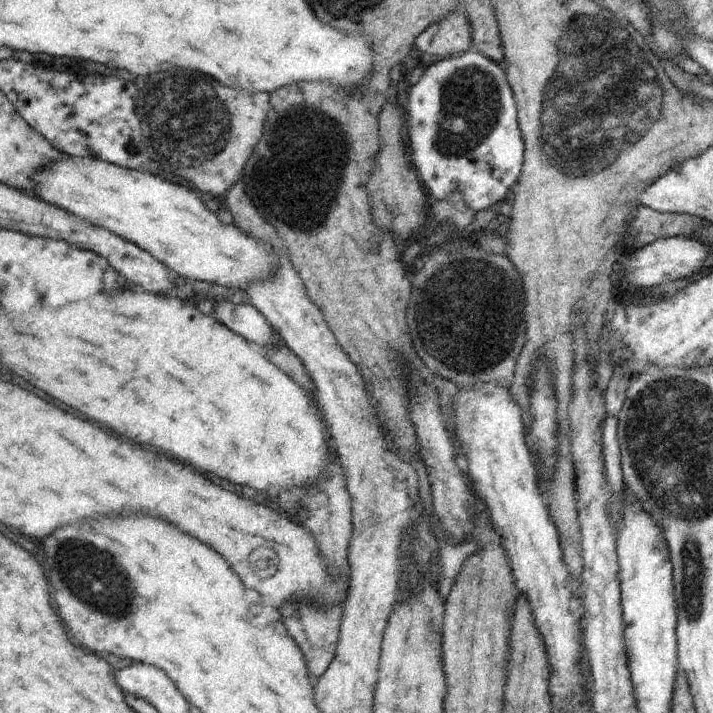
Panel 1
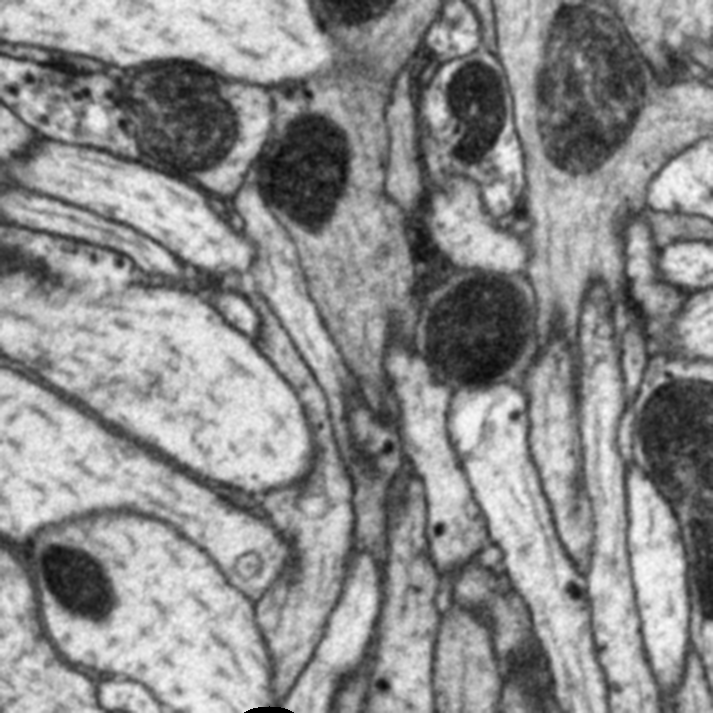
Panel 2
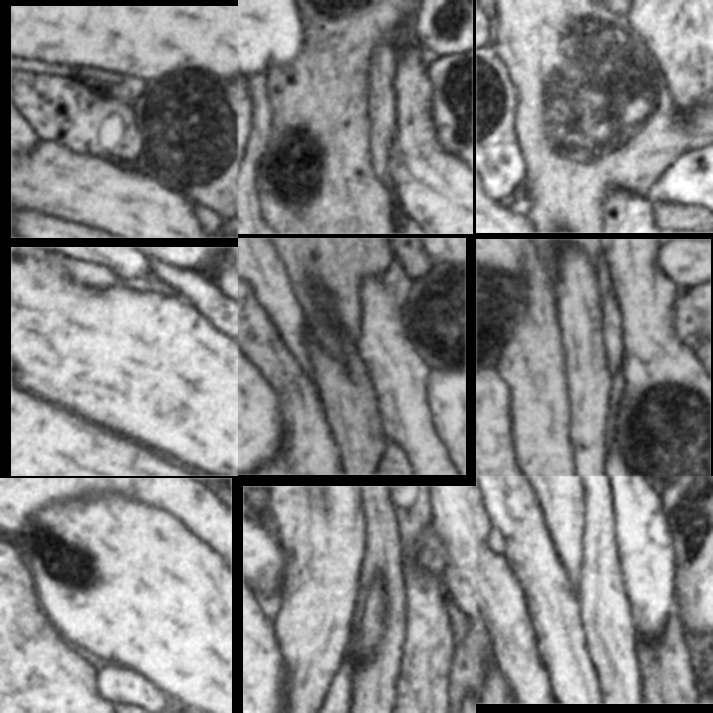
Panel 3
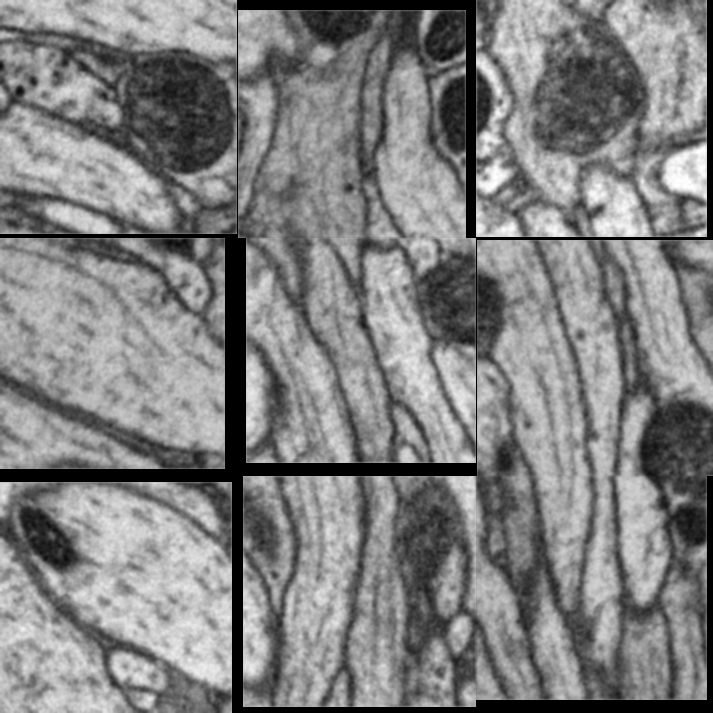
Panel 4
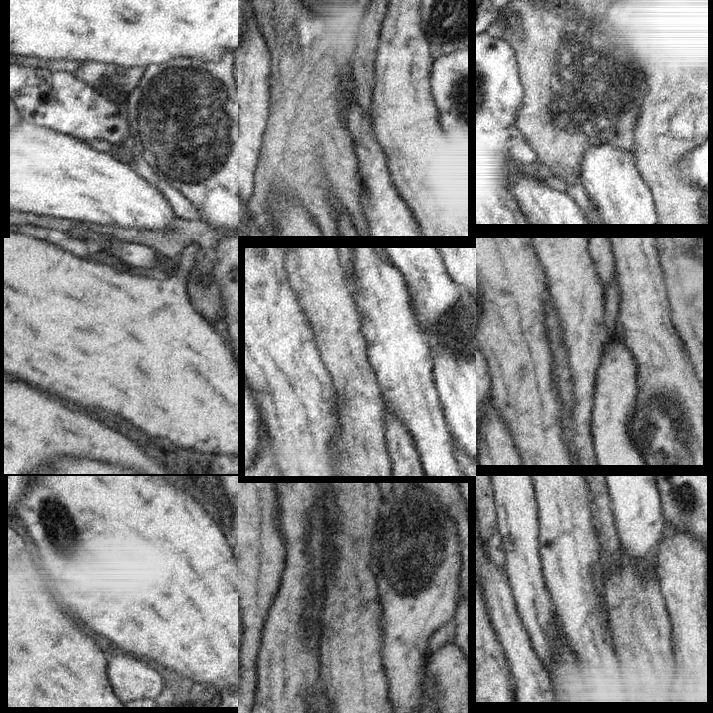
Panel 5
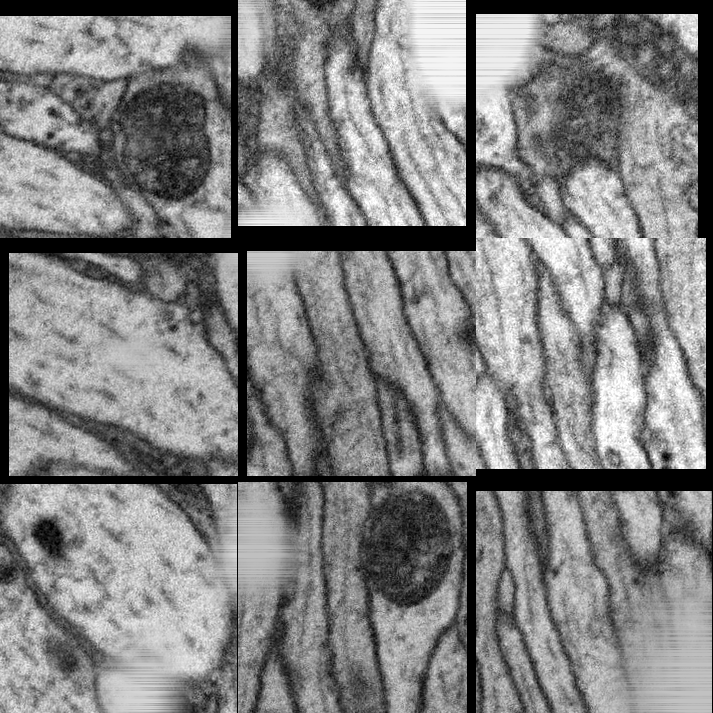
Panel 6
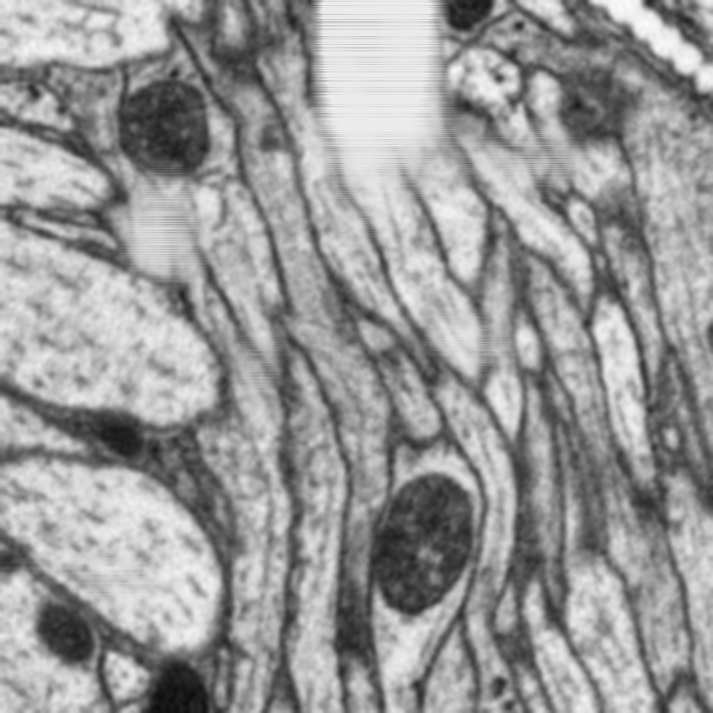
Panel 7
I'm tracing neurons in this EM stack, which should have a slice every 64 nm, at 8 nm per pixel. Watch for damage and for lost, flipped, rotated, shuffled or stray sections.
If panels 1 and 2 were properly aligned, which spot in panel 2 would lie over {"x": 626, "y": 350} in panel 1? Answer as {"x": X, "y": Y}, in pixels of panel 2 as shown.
{"x": 642, "y": 354}

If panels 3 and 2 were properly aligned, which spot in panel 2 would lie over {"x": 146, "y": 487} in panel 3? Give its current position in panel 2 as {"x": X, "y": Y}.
{"x": 151, "y": 491}

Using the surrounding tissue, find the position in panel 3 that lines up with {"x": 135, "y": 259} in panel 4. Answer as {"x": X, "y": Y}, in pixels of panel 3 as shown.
{"x": 164, "y": 286}

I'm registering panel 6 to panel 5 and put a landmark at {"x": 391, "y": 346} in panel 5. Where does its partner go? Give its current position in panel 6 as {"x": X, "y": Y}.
{"x": 393, "y": 349}

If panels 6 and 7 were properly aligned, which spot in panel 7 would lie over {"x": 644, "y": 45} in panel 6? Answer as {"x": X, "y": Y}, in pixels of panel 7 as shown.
{"x": 666, "y": 34}

